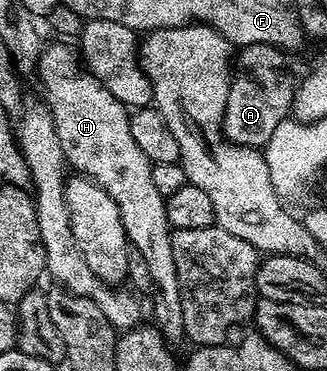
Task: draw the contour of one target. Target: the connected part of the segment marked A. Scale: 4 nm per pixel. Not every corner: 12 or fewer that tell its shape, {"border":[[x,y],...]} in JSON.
{"border":[[244,46],[222,135],[265,147],[294,105],[276,46]]}

